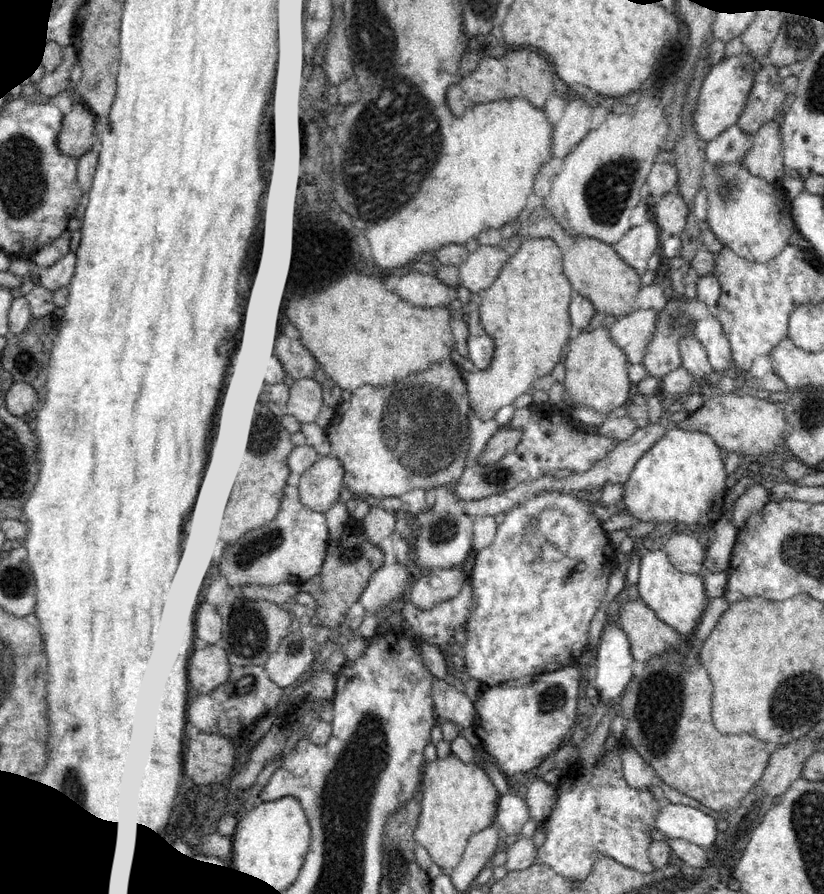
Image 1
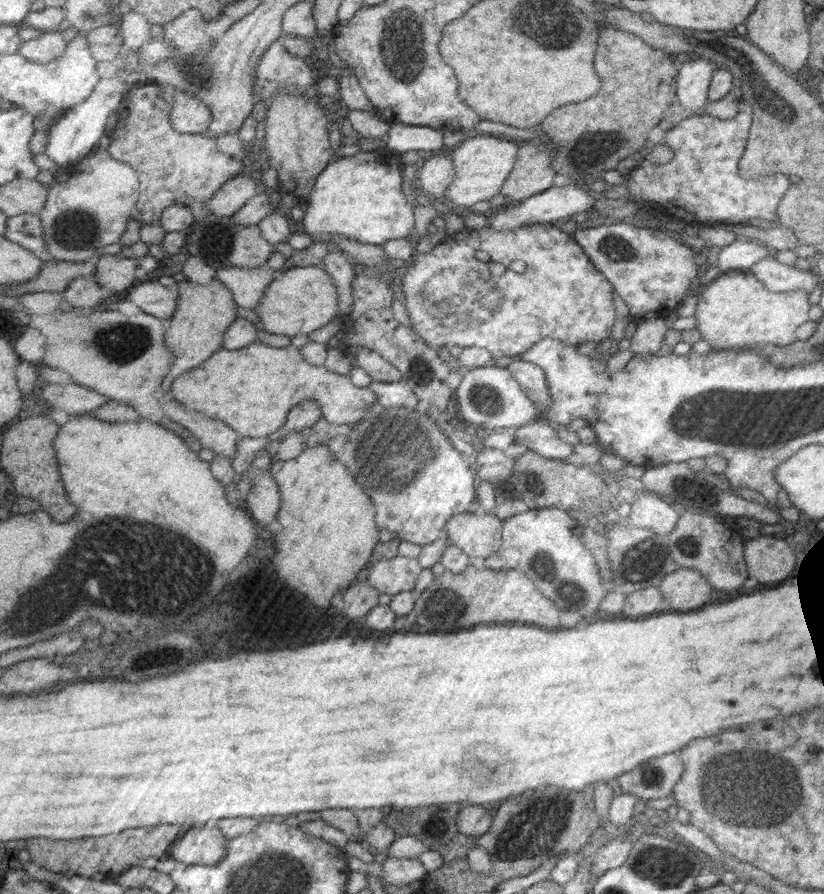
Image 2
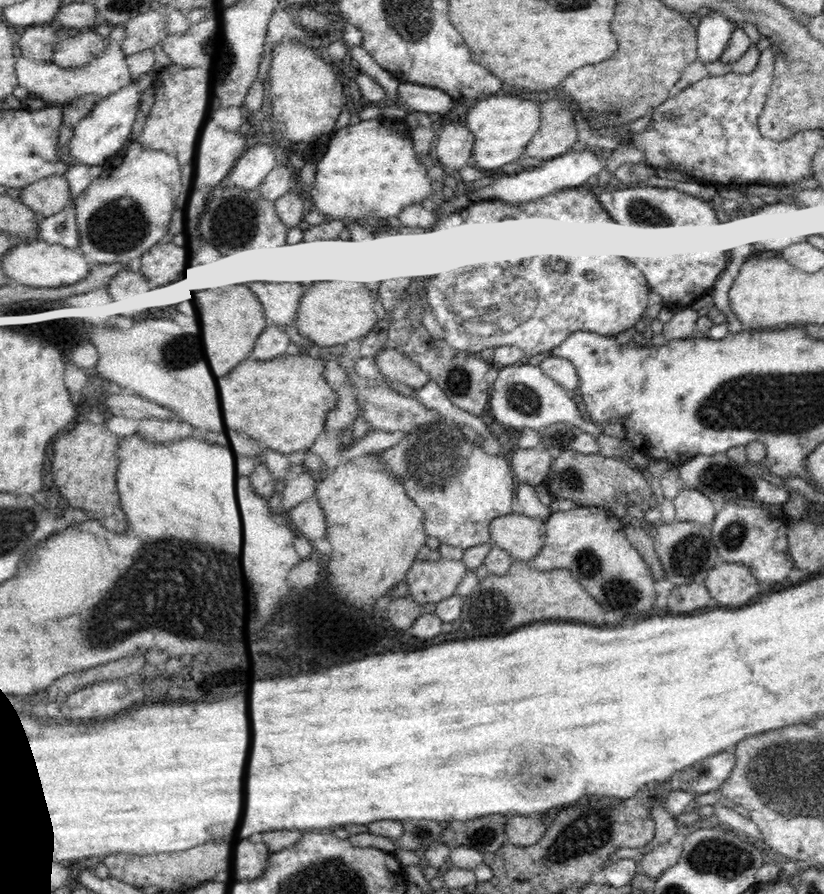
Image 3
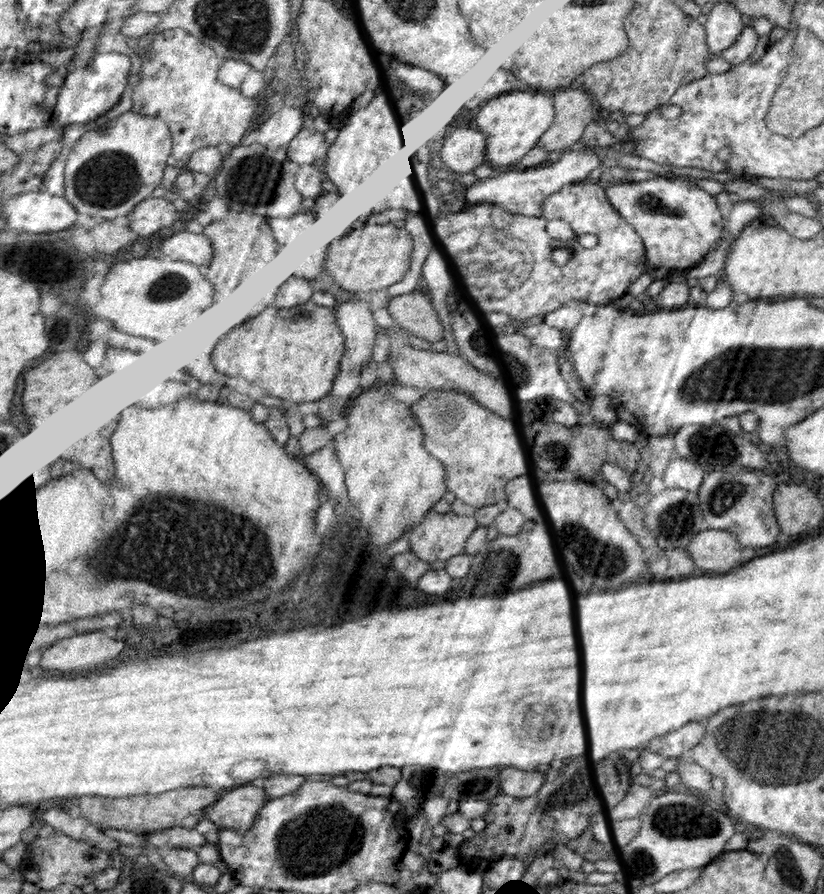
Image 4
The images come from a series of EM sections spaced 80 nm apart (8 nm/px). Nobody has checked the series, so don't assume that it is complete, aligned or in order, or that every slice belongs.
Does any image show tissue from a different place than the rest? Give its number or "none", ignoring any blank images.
none

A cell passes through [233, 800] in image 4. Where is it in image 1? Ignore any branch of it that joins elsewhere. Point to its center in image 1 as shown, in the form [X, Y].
[75, 137]

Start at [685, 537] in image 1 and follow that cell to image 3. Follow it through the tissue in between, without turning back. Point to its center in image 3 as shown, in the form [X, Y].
[455, 148]

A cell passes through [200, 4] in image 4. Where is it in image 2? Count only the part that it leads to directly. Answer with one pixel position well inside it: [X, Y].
[225, 78]

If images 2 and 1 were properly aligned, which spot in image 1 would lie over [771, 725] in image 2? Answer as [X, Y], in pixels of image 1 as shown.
[32, 708]

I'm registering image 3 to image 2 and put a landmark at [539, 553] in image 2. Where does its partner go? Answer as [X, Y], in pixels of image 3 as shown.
[582, 550]

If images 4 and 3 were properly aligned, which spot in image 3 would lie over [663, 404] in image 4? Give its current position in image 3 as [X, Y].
[672, 434]

